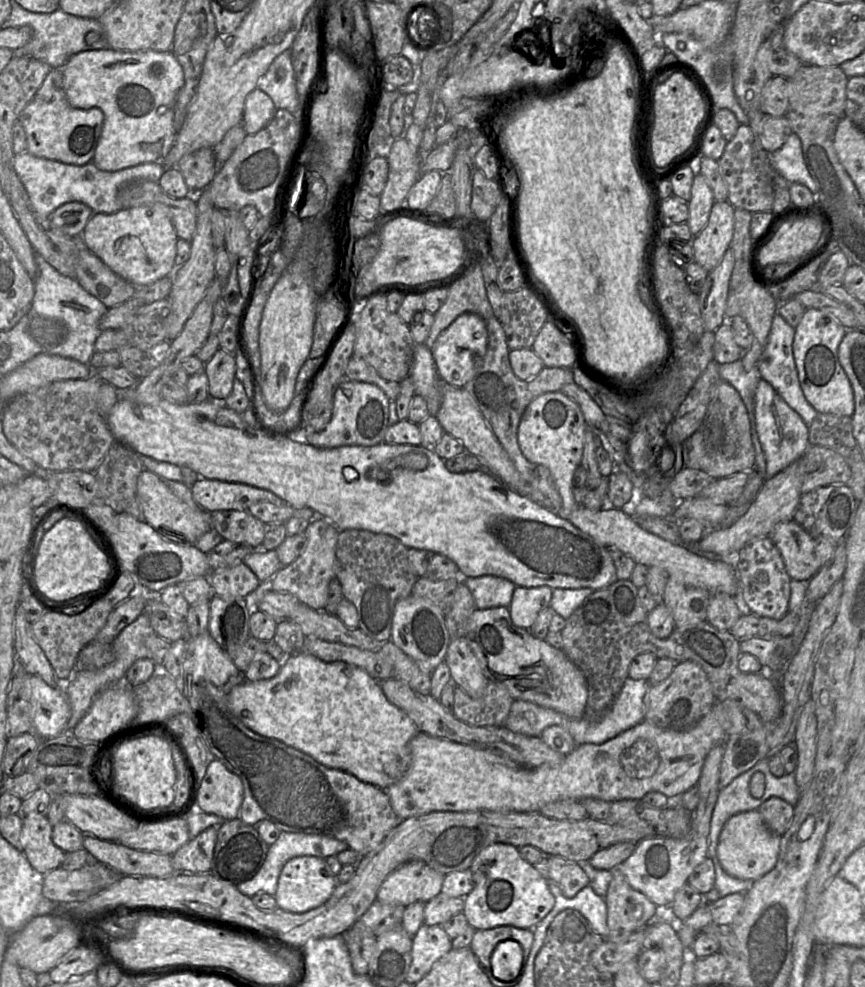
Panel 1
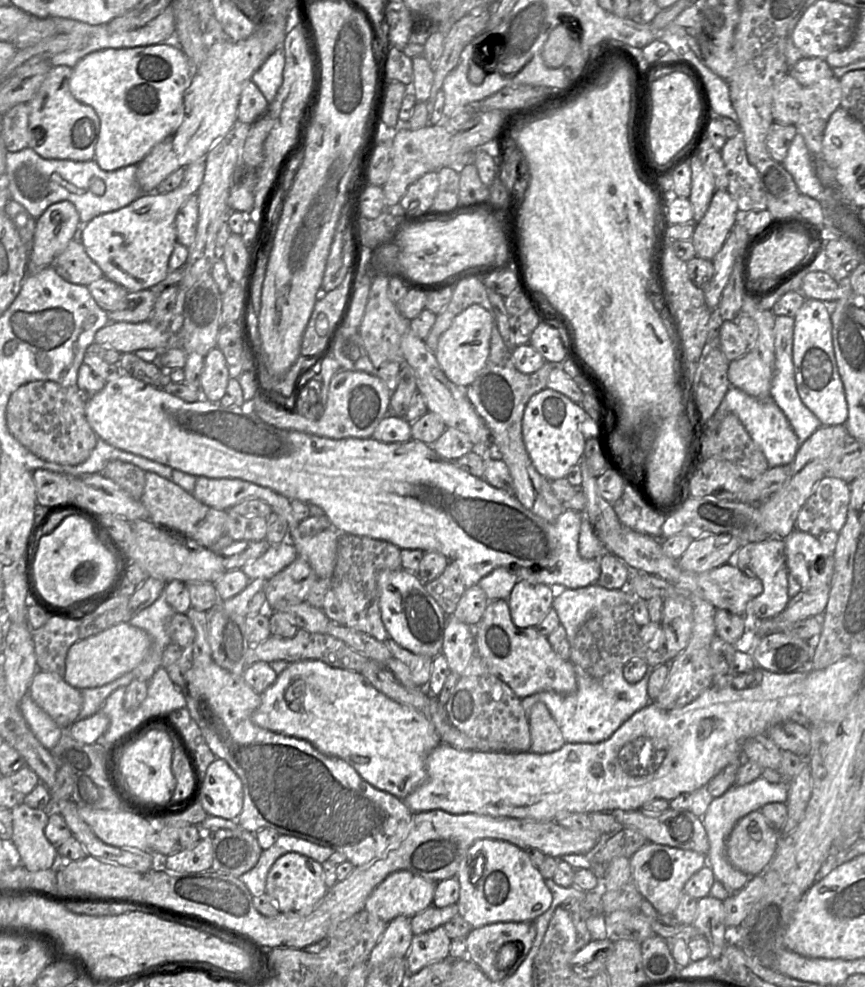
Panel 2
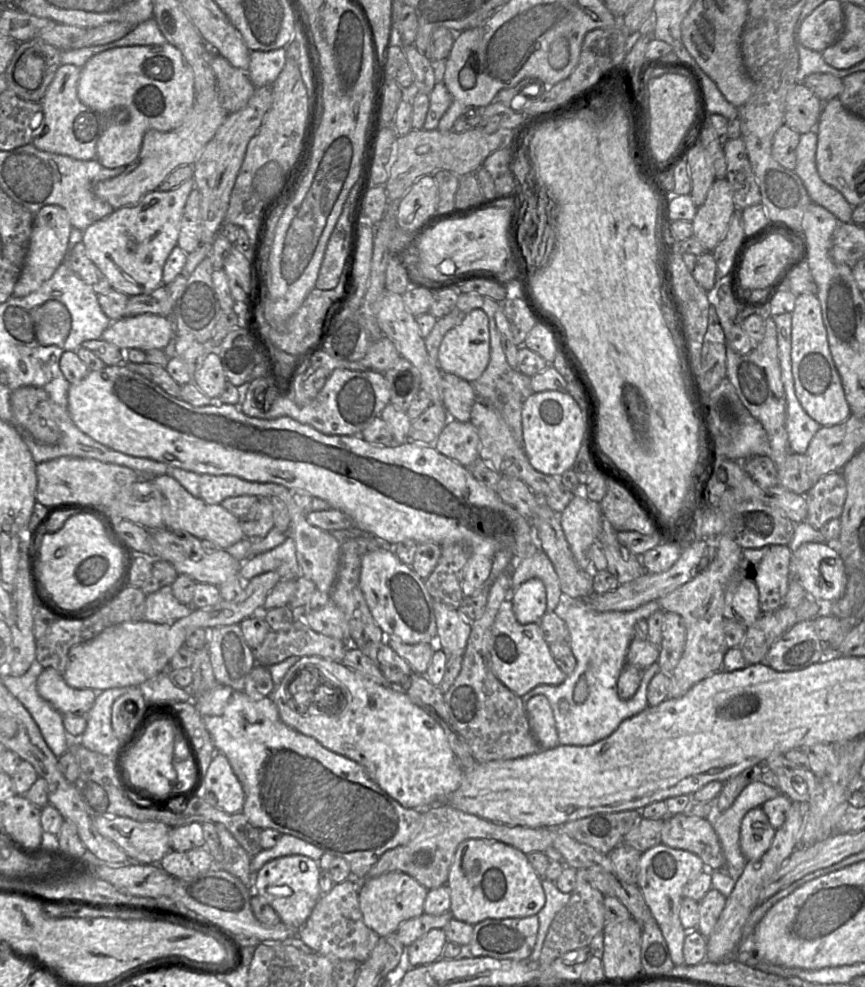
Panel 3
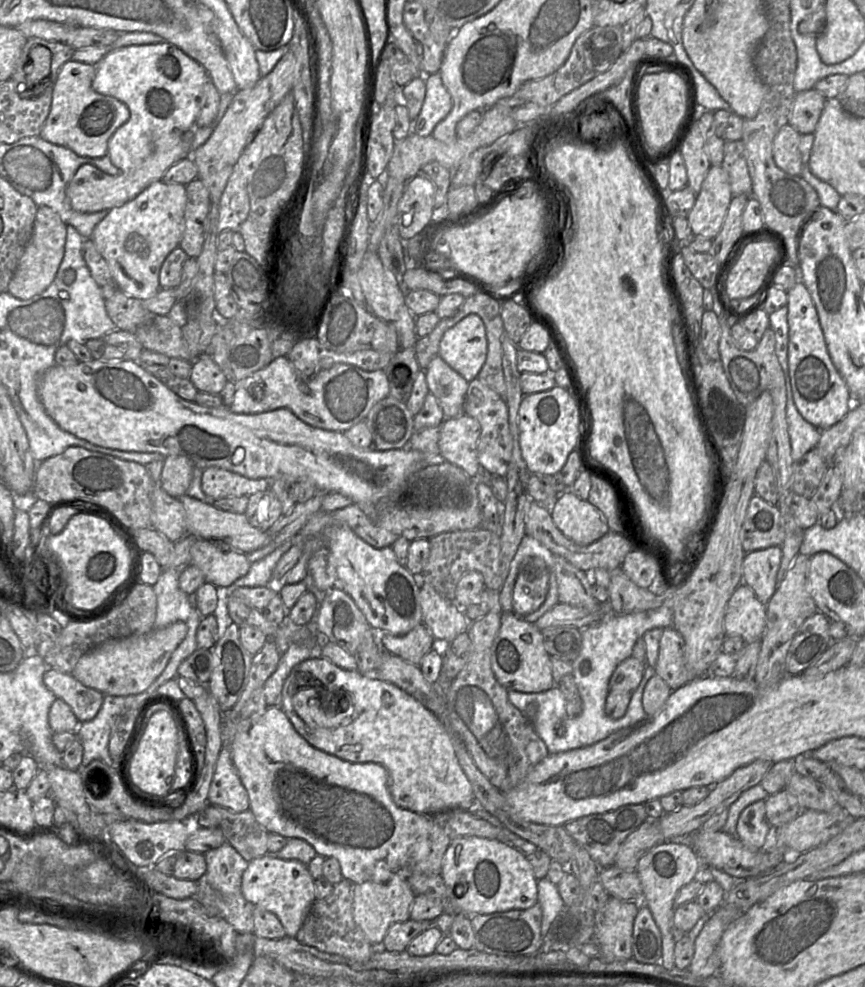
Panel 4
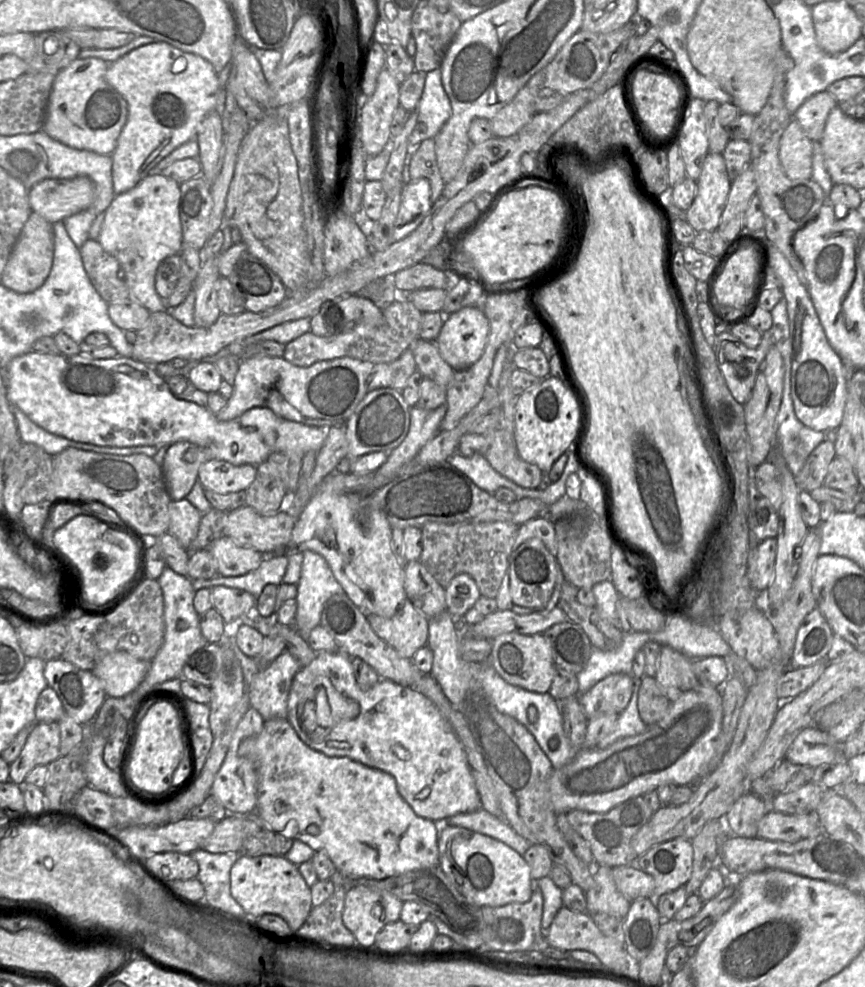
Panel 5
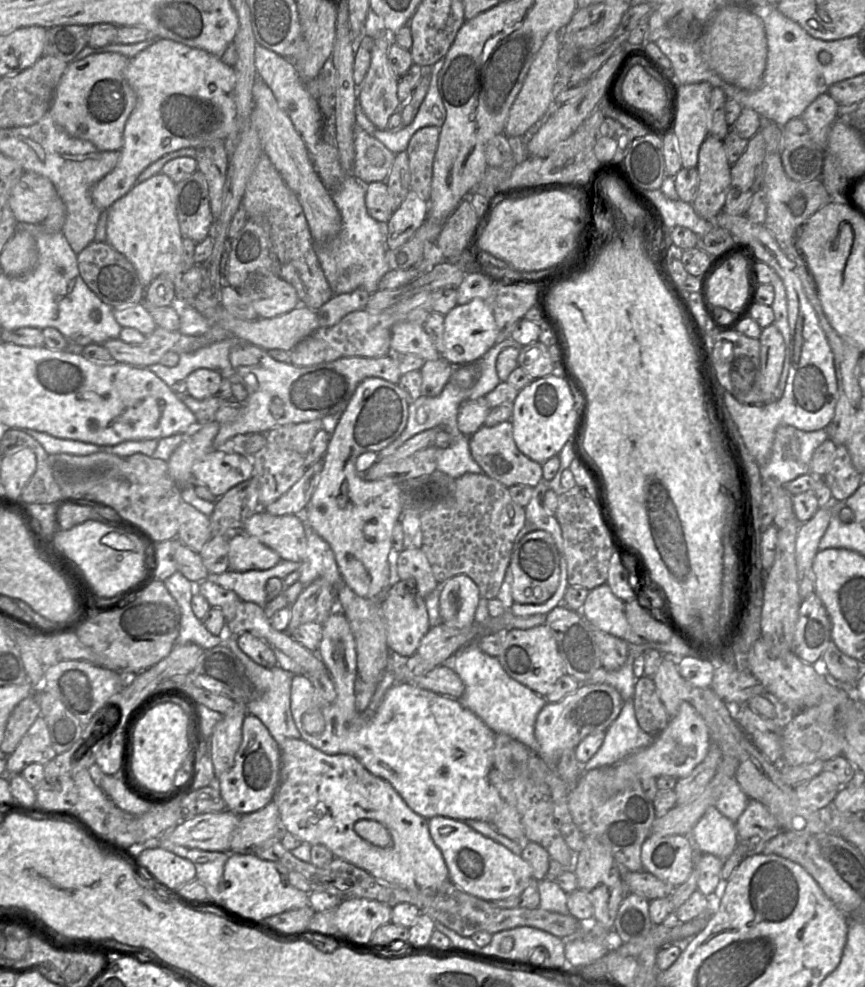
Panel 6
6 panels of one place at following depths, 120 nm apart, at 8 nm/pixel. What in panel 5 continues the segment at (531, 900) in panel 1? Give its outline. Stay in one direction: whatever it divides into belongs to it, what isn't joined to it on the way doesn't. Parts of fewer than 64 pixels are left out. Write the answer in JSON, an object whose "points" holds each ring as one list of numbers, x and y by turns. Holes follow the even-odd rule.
{"points":[[444,824,439,831,438,851,443,872,470,903,499,907,530,900,533,892,531,868,522,855,500,840]]}

